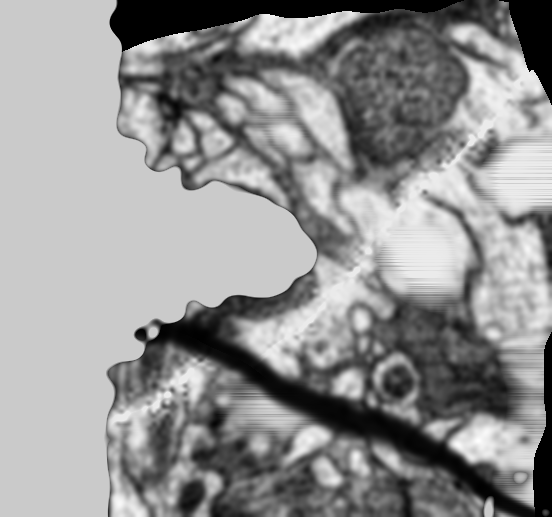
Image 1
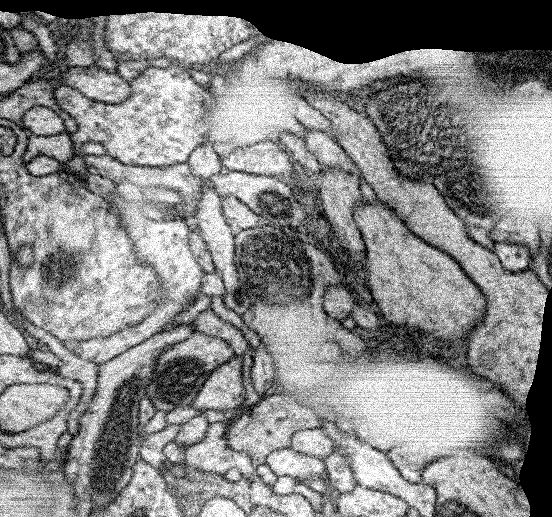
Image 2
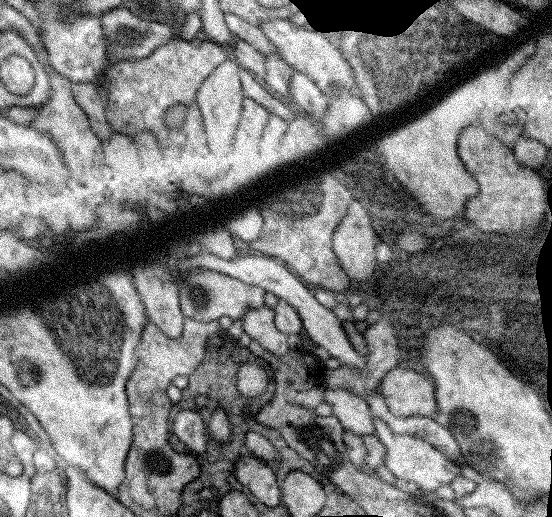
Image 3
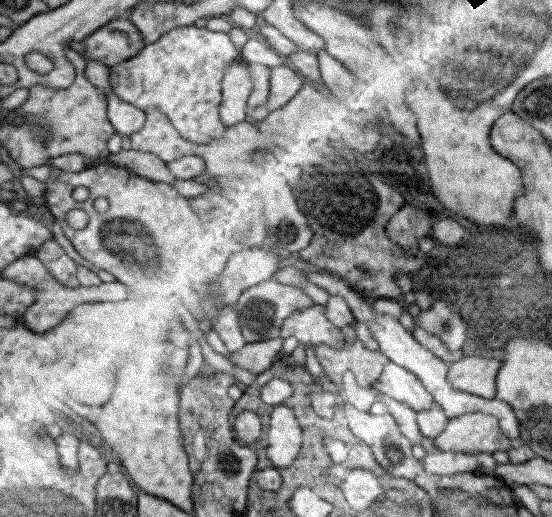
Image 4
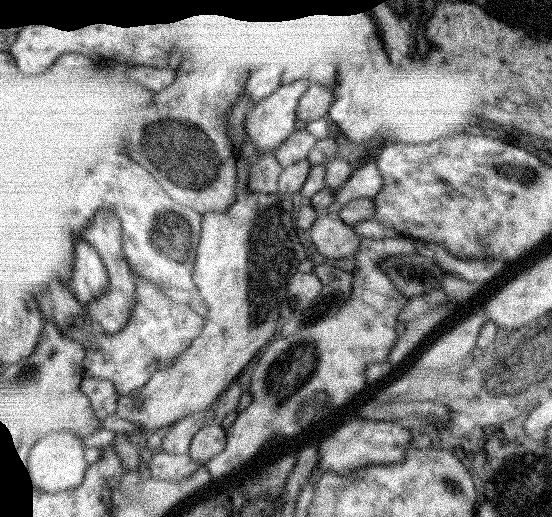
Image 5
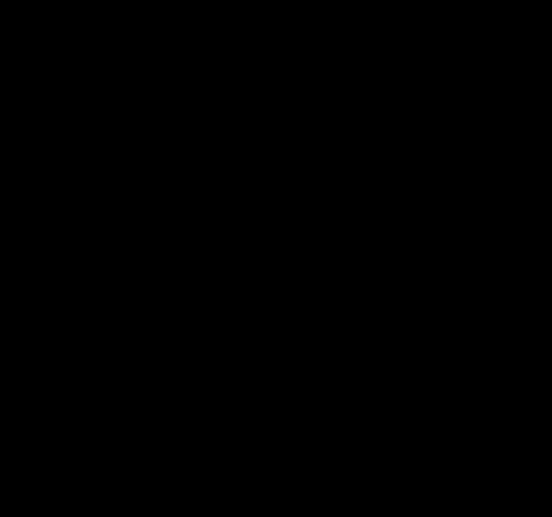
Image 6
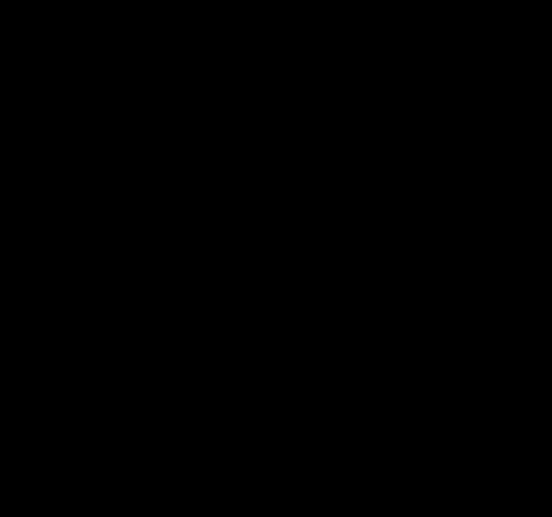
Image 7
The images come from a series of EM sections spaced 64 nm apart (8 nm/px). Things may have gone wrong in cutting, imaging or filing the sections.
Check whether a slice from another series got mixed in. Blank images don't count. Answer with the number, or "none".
5

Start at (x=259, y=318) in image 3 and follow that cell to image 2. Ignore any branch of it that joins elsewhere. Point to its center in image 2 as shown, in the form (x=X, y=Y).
(x=222, y=391)

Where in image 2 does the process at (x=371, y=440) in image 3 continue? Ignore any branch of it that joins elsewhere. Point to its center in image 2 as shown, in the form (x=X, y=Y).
(x=342, y=480)

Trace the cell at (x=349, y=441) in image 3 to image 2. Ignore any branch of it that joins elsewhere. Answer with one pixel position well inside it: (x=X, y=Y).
(x=287, y=463)

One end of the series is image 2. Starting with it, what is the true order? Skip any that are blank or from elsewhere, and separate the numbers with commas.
2, 1, 4, 3

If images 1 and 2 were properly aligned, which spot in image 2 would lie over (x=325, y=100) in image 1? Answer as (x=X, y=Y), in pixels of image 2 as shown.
(x=353, y=119)

